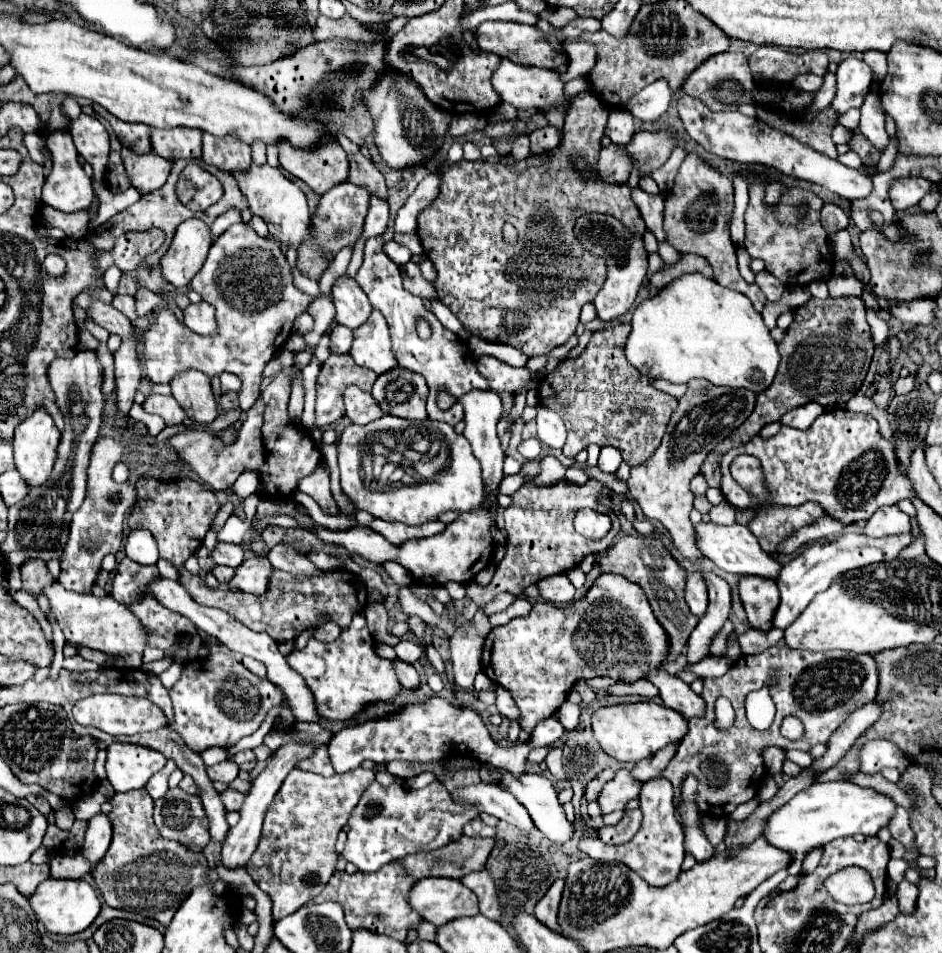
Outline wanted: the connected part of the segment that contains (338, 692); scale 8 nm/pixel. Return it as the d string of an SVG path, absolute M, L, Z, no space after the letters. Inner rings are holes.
M354 617L352 631L342 631L338 641L316 645L308 643L308 651L292 651L286 657L290 667L294 667L294 671L298 671L306 679L316 697L318 713L322 713L326 719L350 721L368 705L394 703L396 695L402 691L394 663L382 659L376 653L374 641L370 641L370 637L362 637L362 623L366 623L362 617Z

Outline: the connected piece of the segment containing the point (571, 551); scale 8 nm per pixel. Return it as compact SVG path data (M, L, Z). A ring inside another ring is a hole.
M558 481L548 487L540 487L534 483L522 485L514 495L512 495L512 507L504 509L504 529L506 529L506 557L498 563L494 579L486 585L480 587L478 583L468 583L466 585L466 595L480 607L478 613L474 615L474 629L480 635L490 633L490 623L488 617L482 613L482 607L492 601L498 593L506 591L512 595L522 595L522 591L542 579L542 575L554 575L554 573L566 573L568 569L576 567L586 555L590 553L602 553L606 547L610 547L620 531L620 519L616 513L610 509L602 507L598 503L598 495L604 493L608 495L610 491L600 483L600 481L590 481L588 485L574 485L570 481ZM582 507L596 509L600 513L606 513L612 519L612 529L610 533L600 539L600 541L590 541L576 533L572 521L574 513Z

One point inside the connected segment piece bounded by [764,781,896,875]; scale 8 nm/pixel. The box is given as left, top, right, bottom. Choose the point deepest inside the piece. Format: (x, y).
(825, 811)

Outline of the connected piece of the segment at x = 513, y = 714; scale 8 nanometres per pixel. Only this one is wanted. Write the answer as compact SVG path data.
M498 687L498 697L496 697L496 709L500 715L508 717L510 721L516 721L520 723L520 711L514 703L514 699L510 697L510 693L504 689L504 687Z

